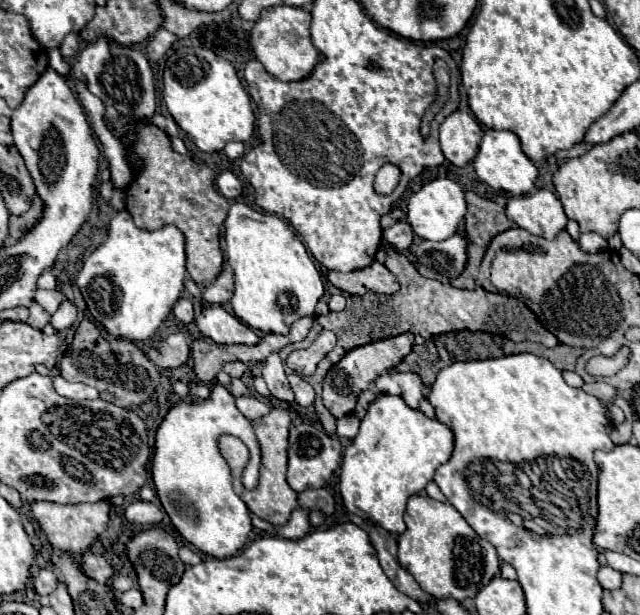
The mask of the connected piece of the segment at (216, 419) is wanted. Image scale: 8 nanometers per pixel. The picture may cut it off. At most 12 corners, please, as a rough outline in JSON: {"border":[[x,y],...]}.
{"border":[[219,383],[157,429],[155,489],[199,551],[235,555],[253,527],[217,447],[261,455],[251,421]]}

